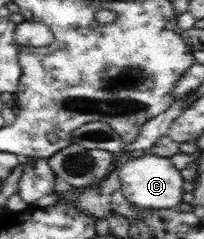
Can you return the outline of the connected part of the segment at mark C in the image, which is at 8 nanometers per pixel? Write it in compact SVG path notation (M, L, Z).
M145 154L141 158L131 158L119 169L122 193L132 204L142 208L172 208L181 201L184 193L181 177L181 171L176 169L170 159L163 158L154 154Z

